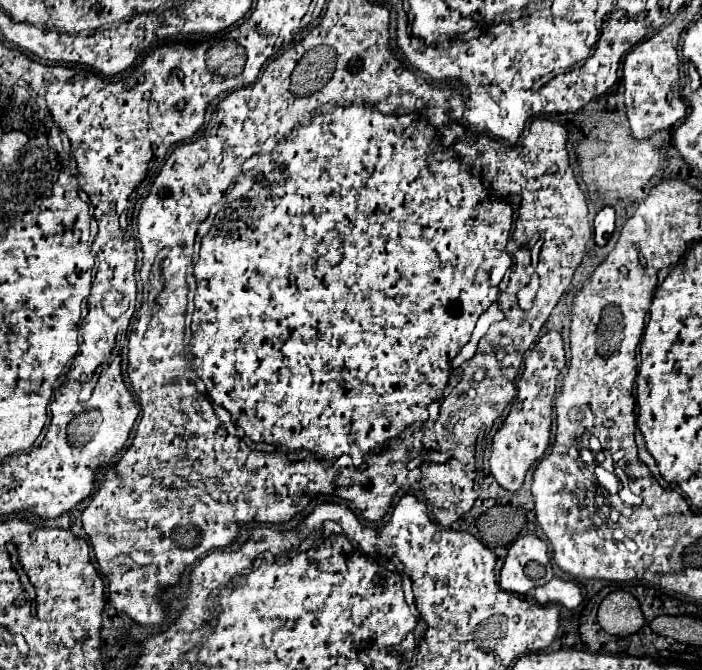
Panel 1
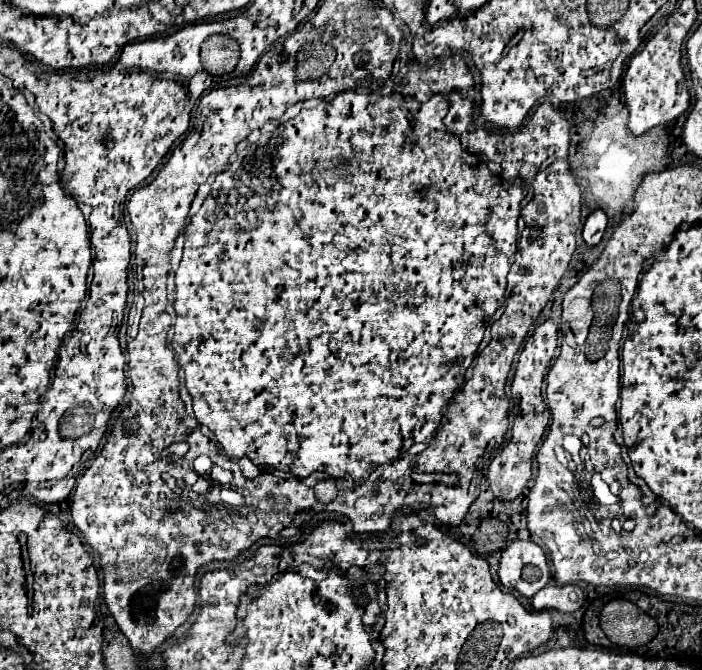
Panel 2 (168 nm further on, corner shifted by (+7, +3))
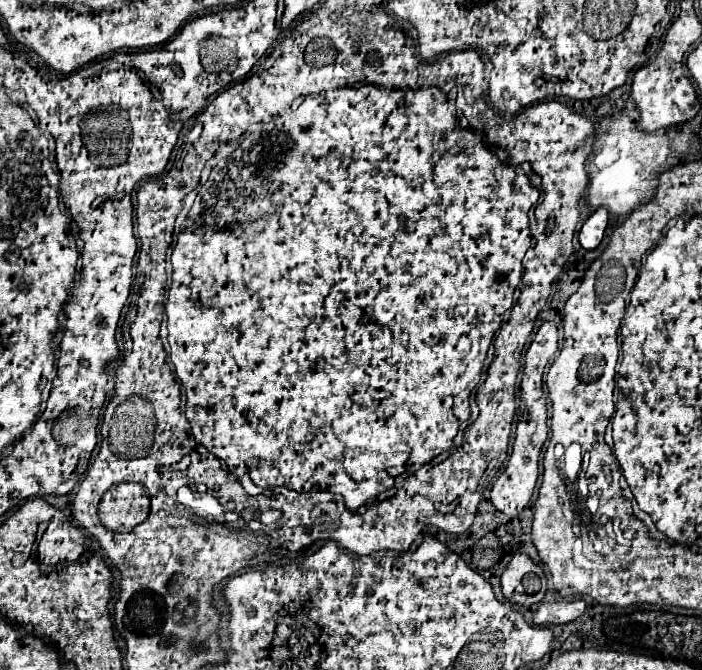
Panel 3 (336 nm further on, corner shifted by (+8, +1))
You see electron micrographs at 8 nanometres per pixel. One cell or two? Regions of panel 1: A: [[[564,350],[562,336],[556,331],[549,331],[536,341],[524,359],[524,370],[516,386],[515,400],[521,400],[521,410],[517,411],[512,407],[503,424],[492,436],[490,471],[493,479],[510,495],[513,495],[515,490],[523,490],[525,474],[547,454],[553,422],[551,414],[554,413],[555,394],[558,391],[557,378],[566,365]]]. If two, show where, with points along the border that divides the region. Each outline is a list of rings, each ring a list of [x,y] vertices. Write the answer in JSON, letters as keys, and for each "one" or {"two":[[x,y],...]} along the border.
{"A":"one"}

